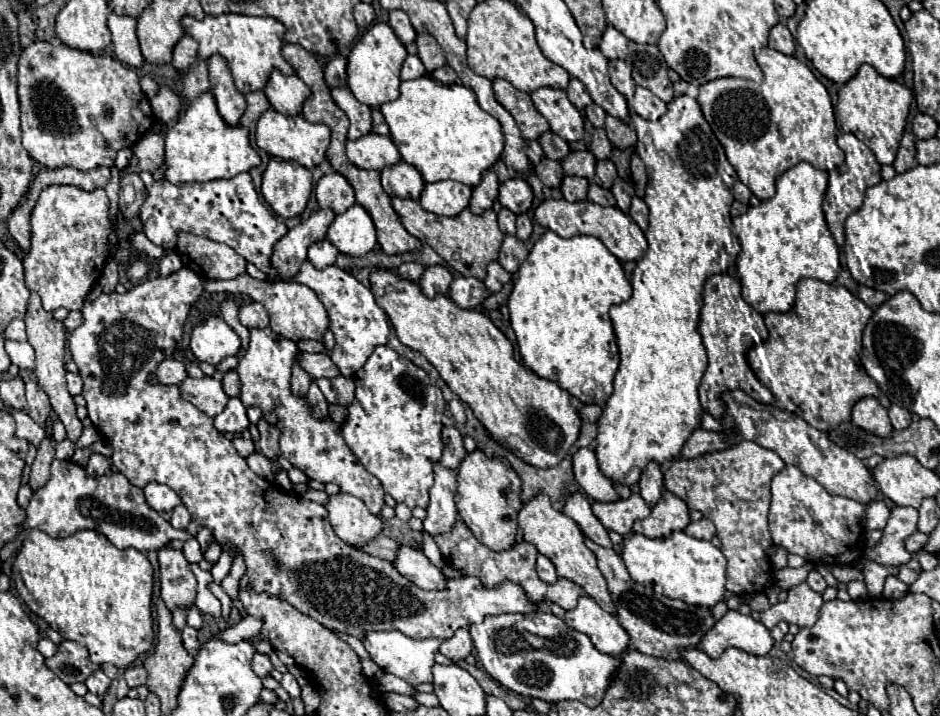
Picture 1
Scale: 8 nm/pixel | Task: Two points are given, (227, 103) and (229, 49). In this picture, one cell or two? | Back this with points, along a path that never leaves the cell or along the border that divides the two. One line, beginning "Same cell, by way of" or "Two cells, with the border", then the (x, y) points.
Two cells, with the border (207, 61), (214, 55), (223, 57), (228, 62), (236, 89), (245, 96)

